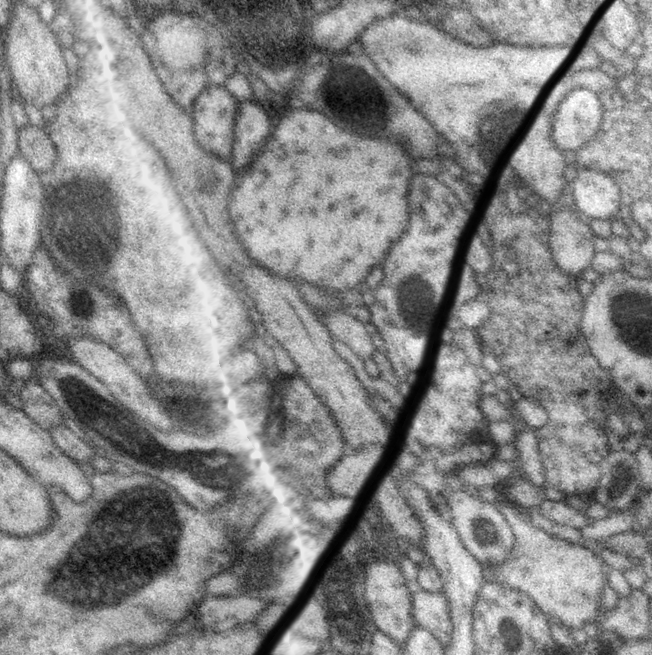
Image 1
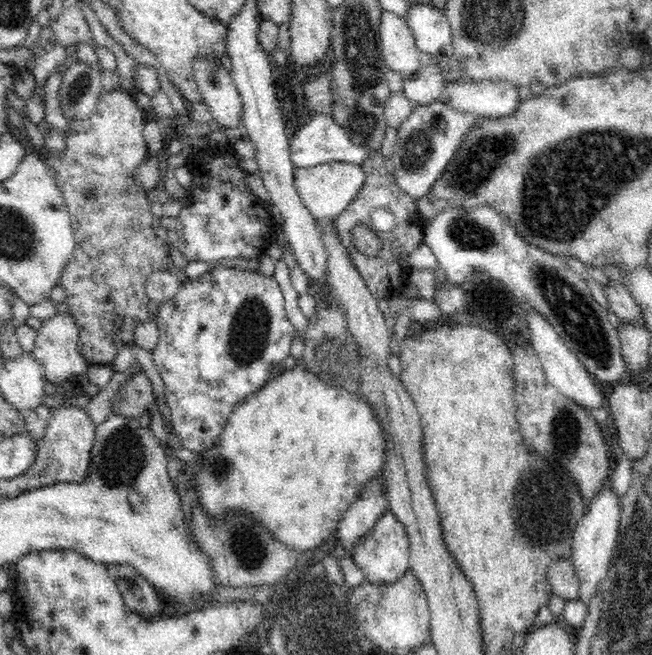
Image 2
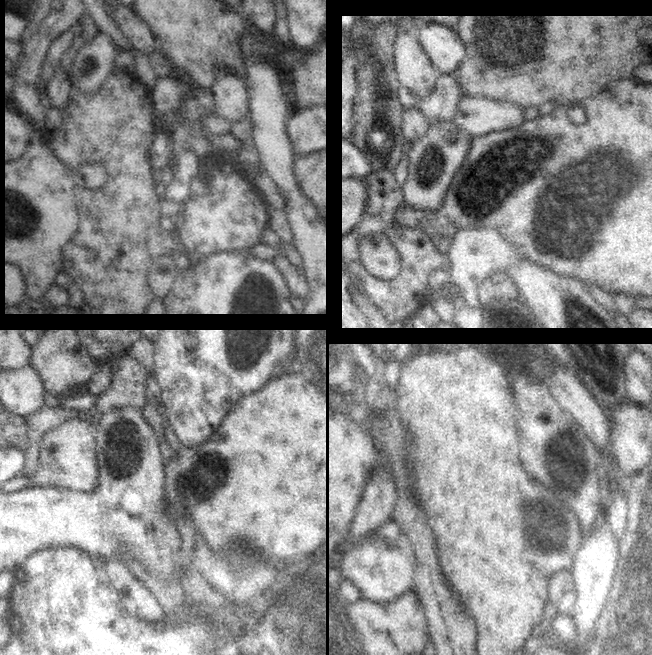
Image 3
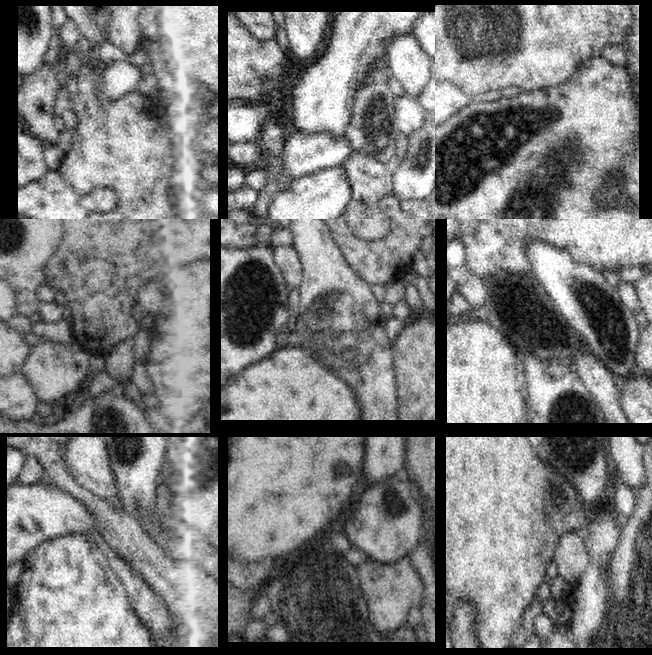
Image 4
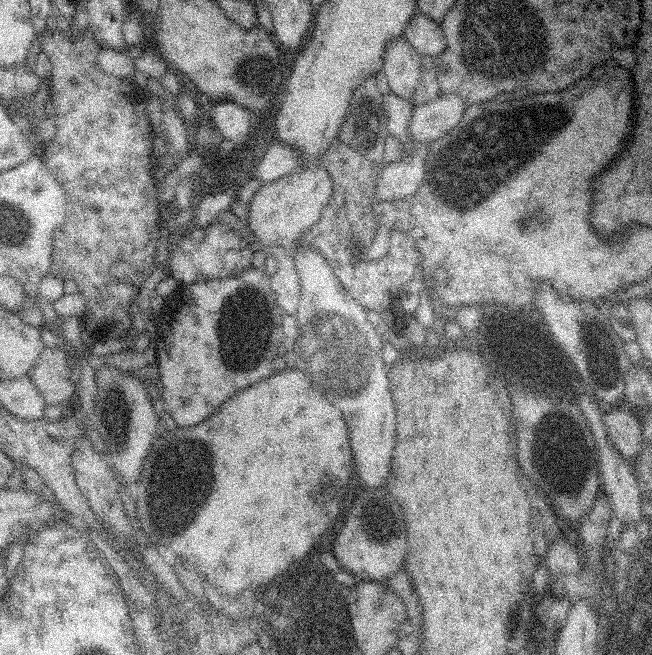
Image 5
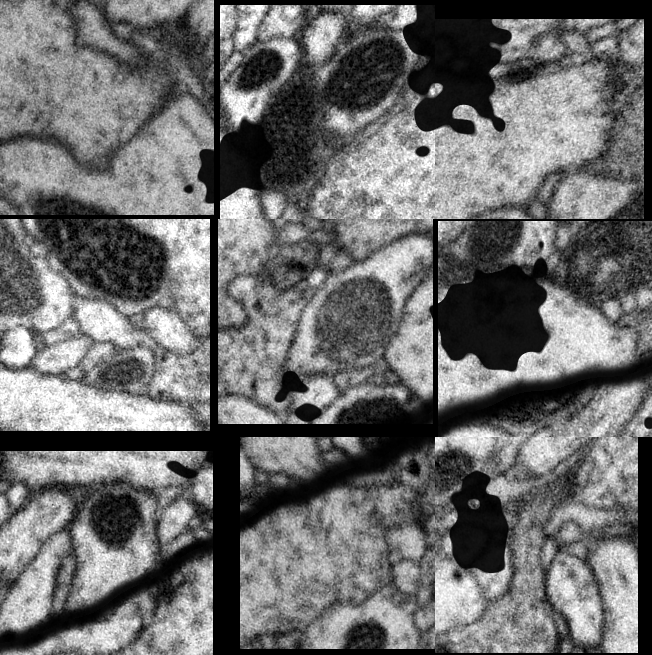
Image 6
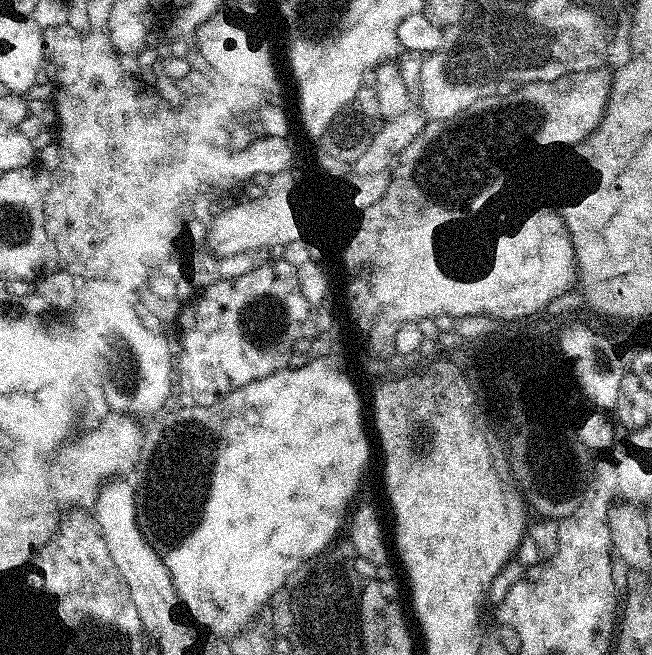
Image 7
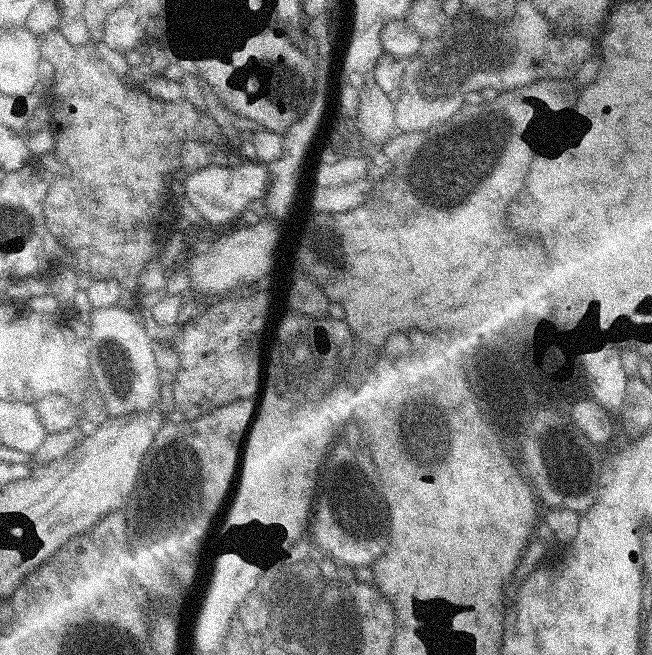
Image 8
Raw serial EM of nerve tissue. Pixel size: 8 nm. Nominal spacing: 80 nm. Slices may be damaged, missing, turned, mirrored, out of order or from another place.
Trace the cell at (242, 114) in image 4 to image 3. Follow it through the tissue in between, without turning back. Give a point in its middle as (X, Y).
(231, 92)

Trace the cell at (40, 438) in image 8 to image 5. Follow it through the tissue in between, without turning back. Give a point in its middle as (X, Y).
(19, 396)

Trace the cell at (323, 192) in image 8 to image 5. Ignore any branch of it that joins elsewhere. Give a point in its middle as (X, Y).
(404, 179)

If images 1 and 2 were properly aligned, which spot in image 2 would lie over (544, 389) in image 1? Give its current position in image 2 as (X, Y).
(123, 202)

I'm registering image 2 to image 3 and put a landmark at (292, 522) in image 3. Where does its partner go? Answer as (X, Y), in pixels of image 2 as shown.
(292, 520)

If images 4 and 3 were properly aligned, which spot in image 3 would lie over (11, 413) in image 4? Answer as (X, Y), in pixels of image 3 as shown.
(19, 411)

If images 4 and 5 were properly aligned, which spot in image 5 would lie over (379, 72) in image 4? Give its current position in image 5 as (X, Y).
(369, 68)

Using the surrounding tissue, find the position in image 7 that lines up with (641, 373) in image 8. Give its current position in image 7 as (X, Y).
(635, 375)

